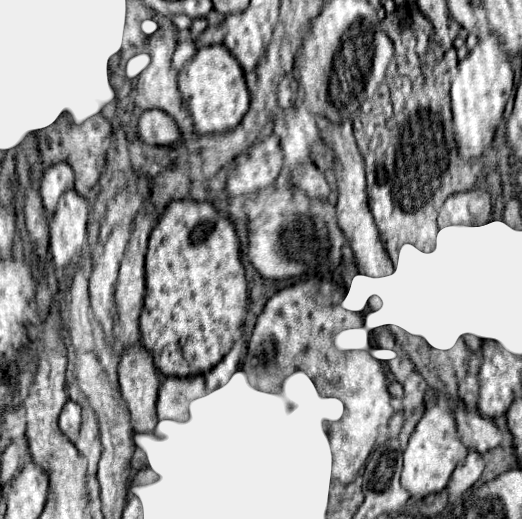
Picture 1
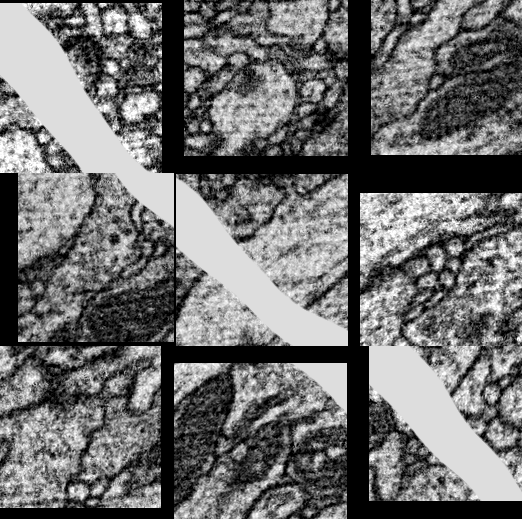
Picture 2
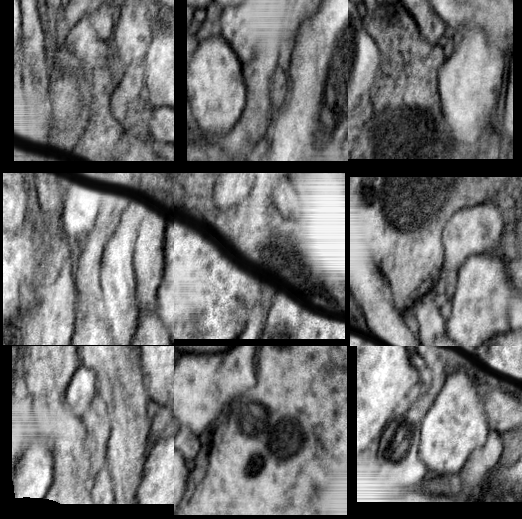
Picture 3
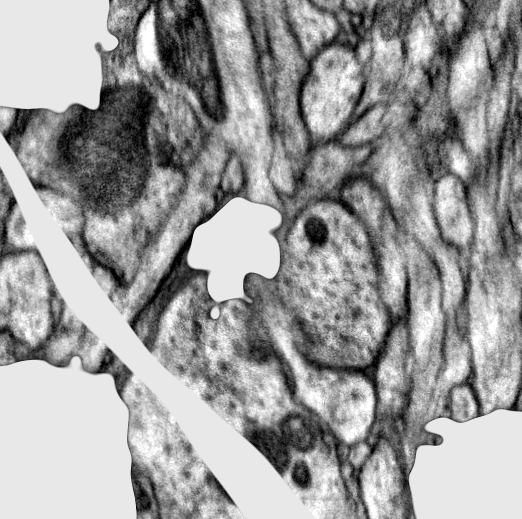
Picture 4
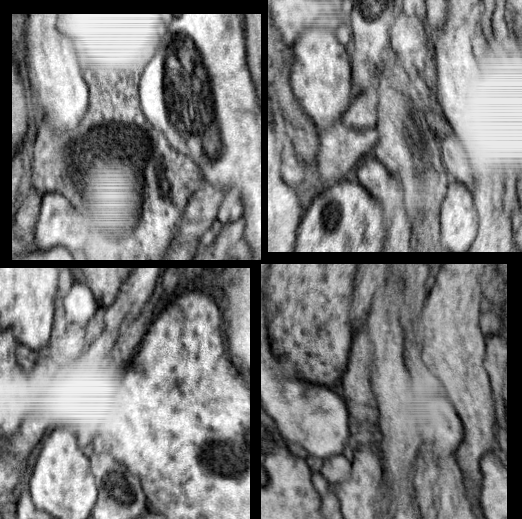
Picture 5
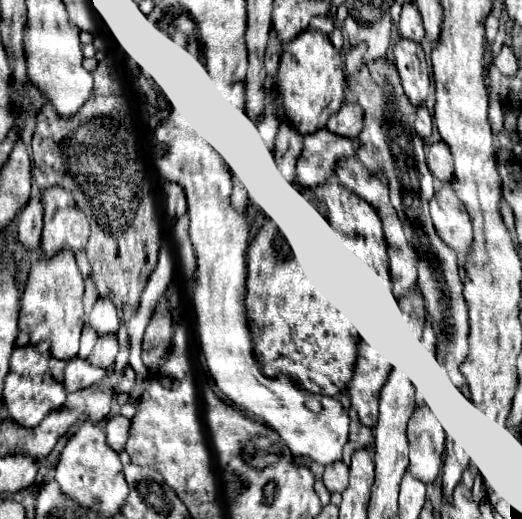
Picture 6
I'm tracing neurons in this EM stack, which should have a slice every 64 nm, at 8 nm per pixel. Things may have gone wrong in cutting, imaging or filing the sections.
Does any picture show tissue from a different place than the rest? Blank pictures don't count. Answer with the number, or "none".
2

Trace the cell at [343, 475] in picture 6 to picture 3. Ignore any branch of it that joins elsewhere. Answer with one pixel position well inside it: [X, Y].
[186, 441]

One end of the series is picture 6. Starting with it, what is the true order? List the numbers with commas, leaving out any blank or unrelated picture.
6, 5, 4, 3, 1

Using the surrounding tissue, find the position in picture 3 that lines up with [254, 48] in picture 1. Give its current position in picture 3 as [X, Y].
[252, 40]

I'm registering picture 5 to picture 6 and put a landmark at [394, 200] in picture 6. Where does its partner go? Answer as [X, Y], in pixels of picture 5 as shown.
[408, 201]

